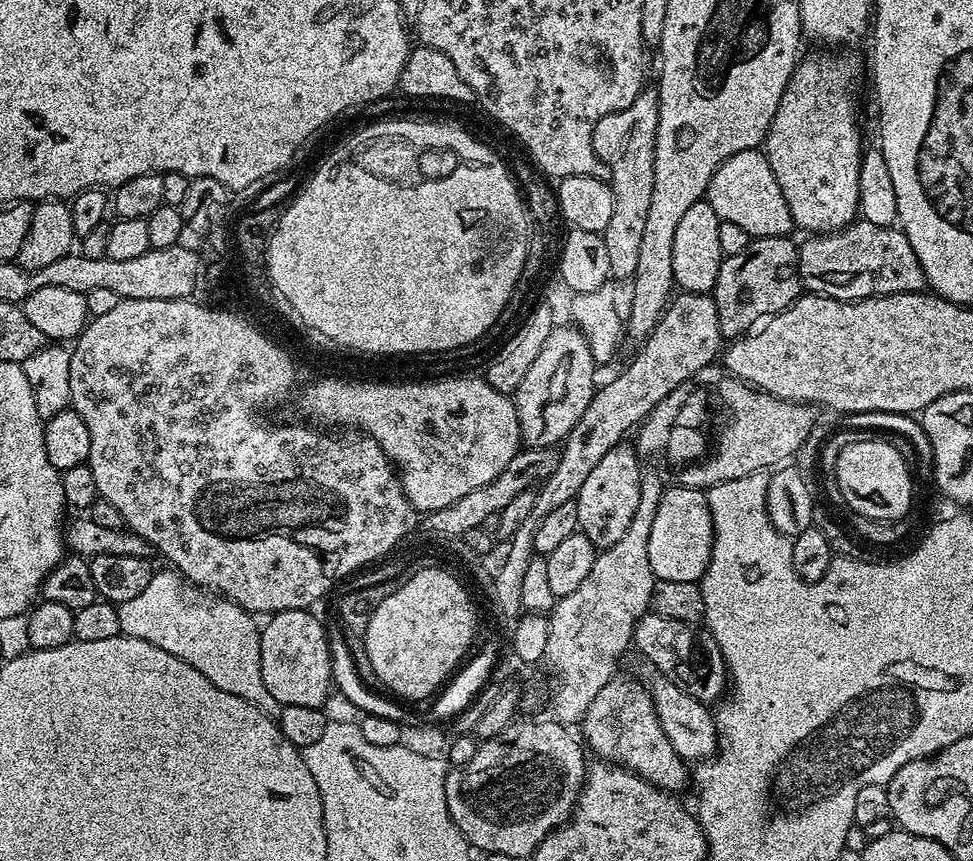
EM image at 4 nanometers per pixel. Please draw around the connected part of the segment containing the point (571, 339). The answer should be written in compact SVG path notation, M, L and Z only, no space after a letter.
M553 327L550 338L546 338L541 352L538 353L538 358L534 358L534 366L530 366L526 378L522 378L522 382L514 393L514 403L520 423L520 439L530 448L550 448L559 445L568 437L570 430L574 430L578 418L582 418L582 414L586 414L586 406L590 406L590 398L594 385L597 383L596 364L598 364L598 360L592 355L588 339L579 328L567 327Z

